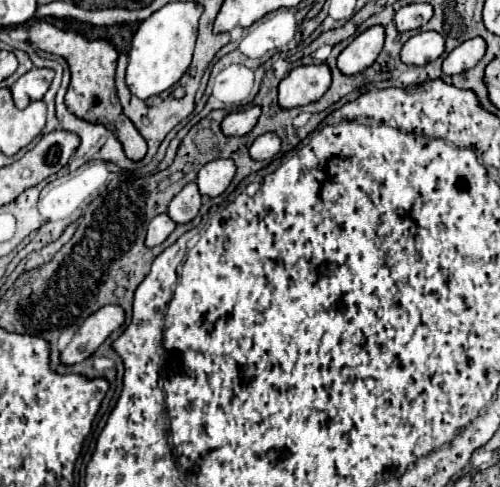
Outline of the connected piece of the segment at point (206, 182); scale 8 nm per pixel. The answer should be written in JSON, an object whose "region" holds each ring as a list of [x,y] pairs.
{"region":[[[229,158],[211,160],[199,170],[199,178],[197,178],[199,192],[203,196],[219,196],[227,190],[233,176],[235,176],[235,164]]]}

